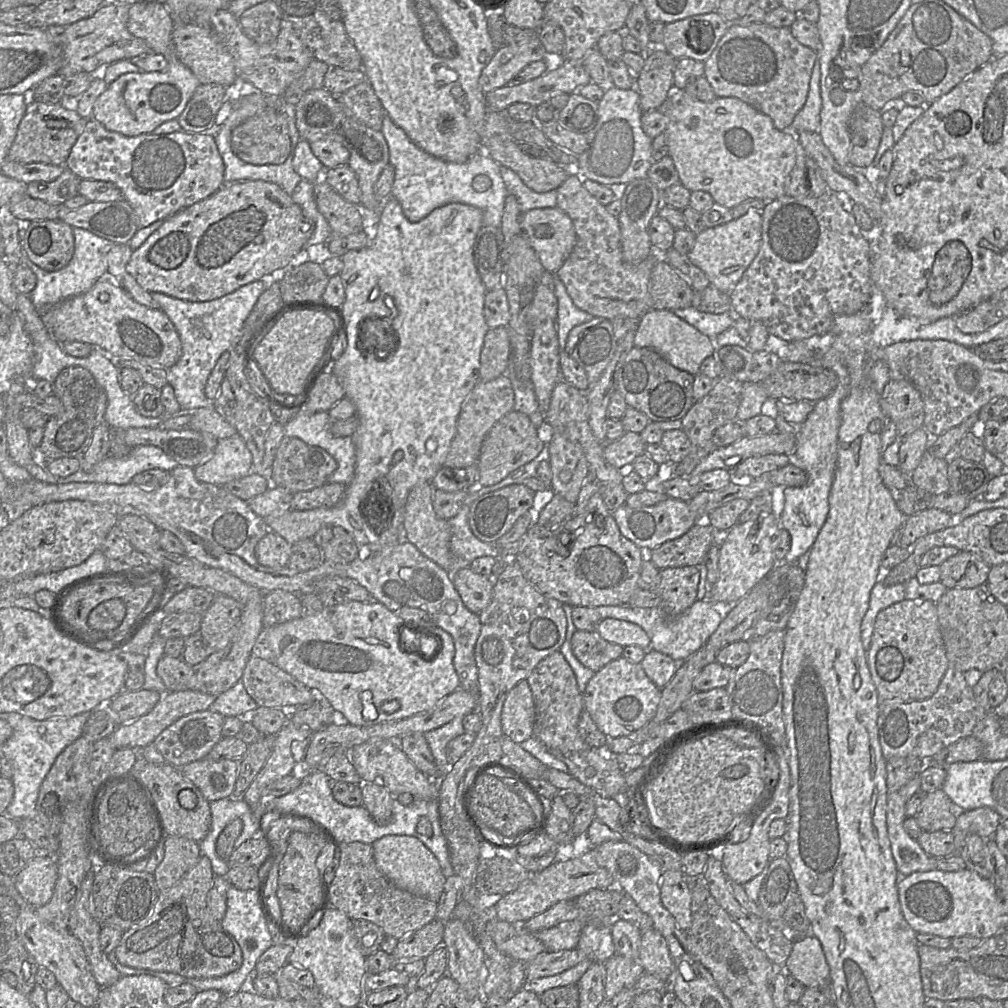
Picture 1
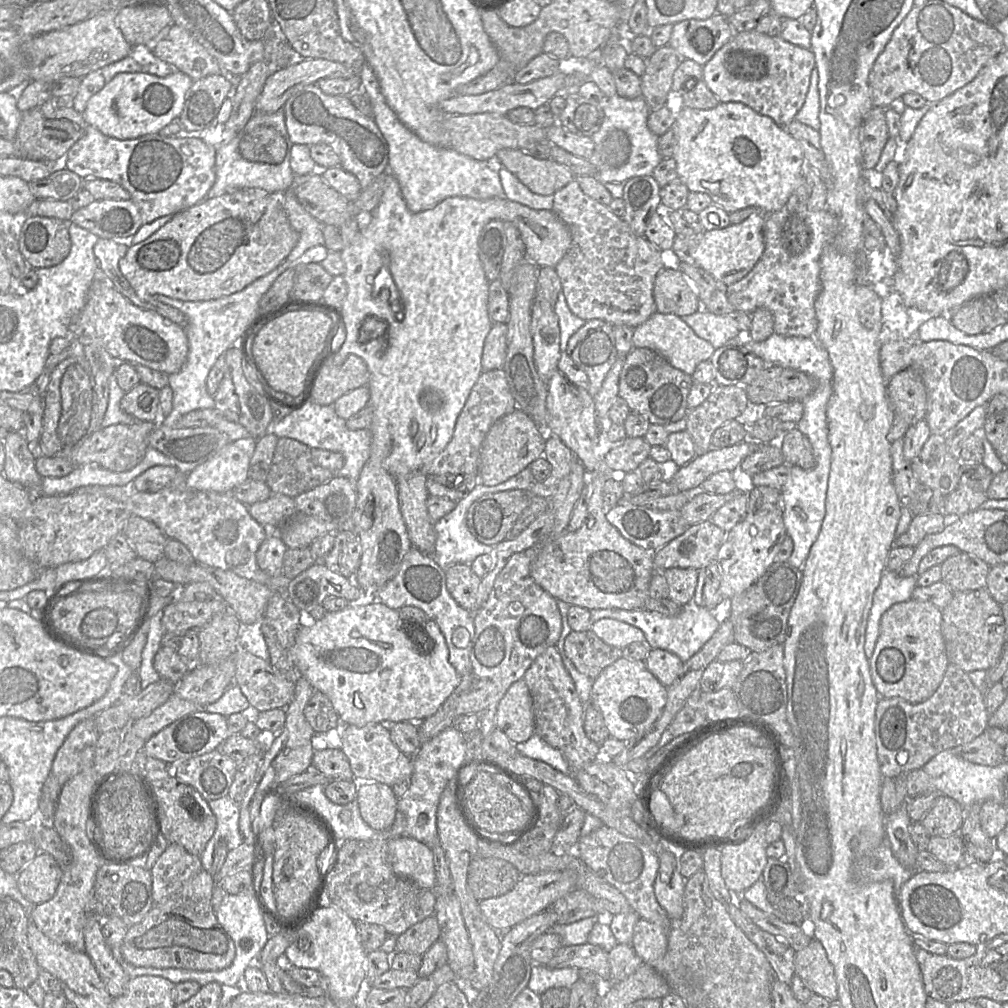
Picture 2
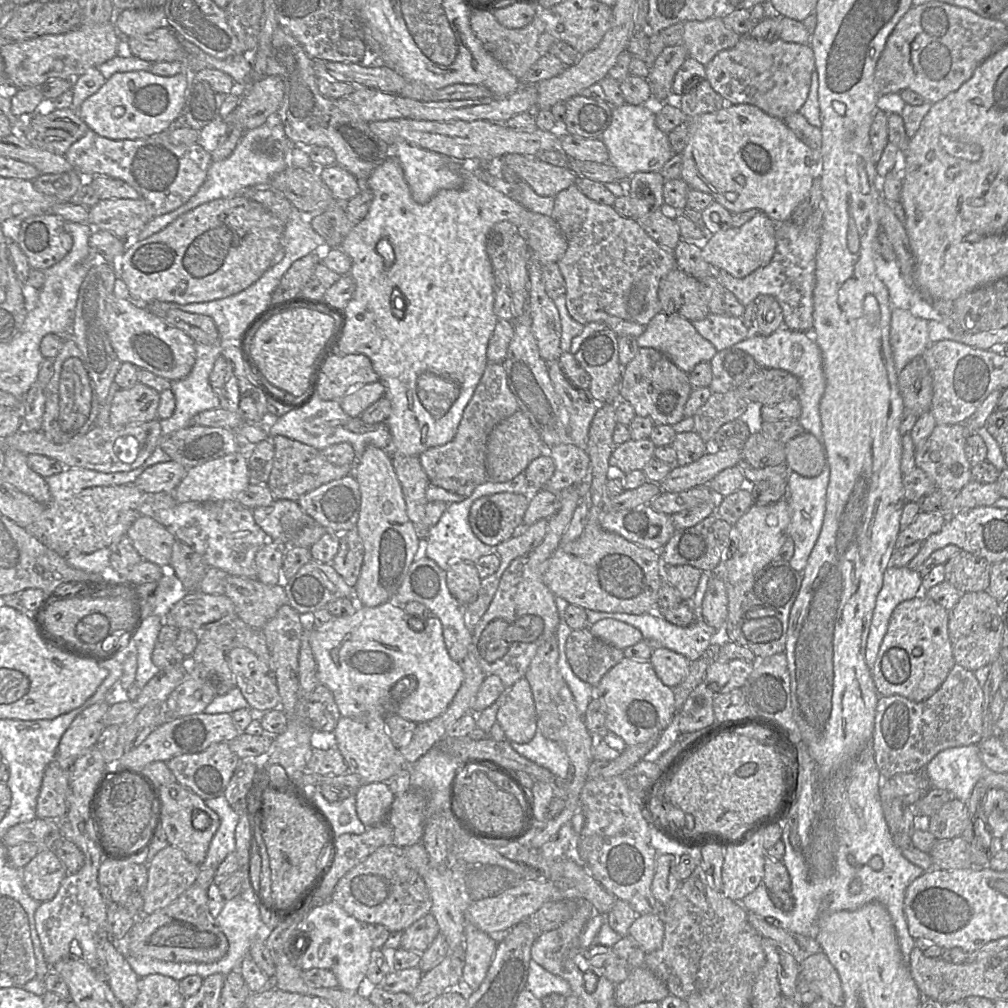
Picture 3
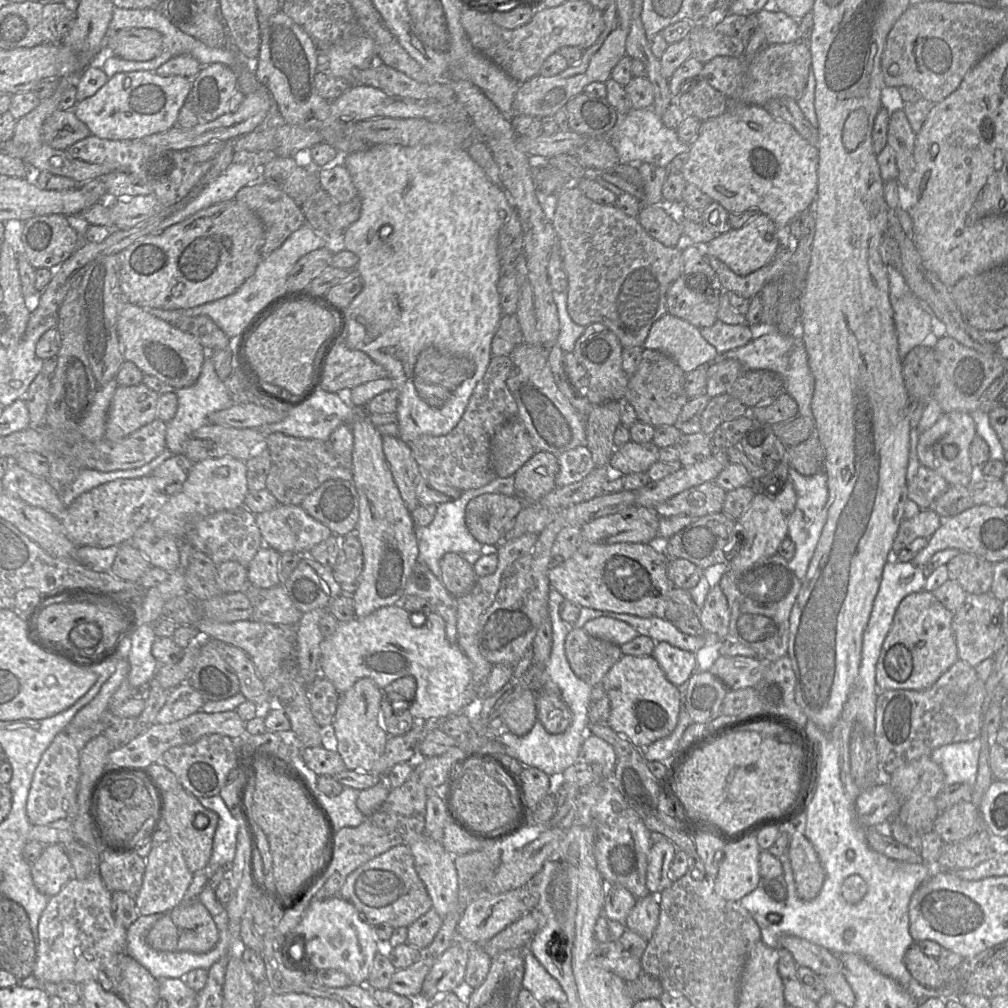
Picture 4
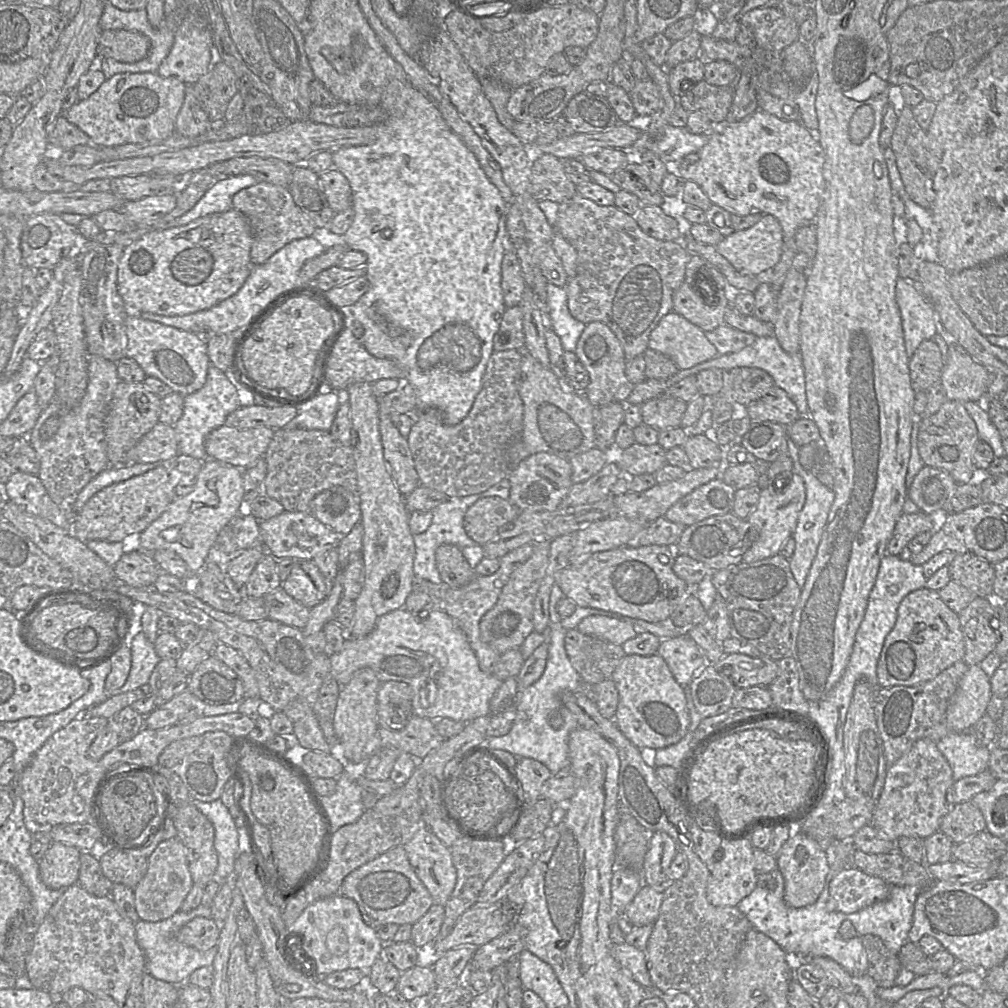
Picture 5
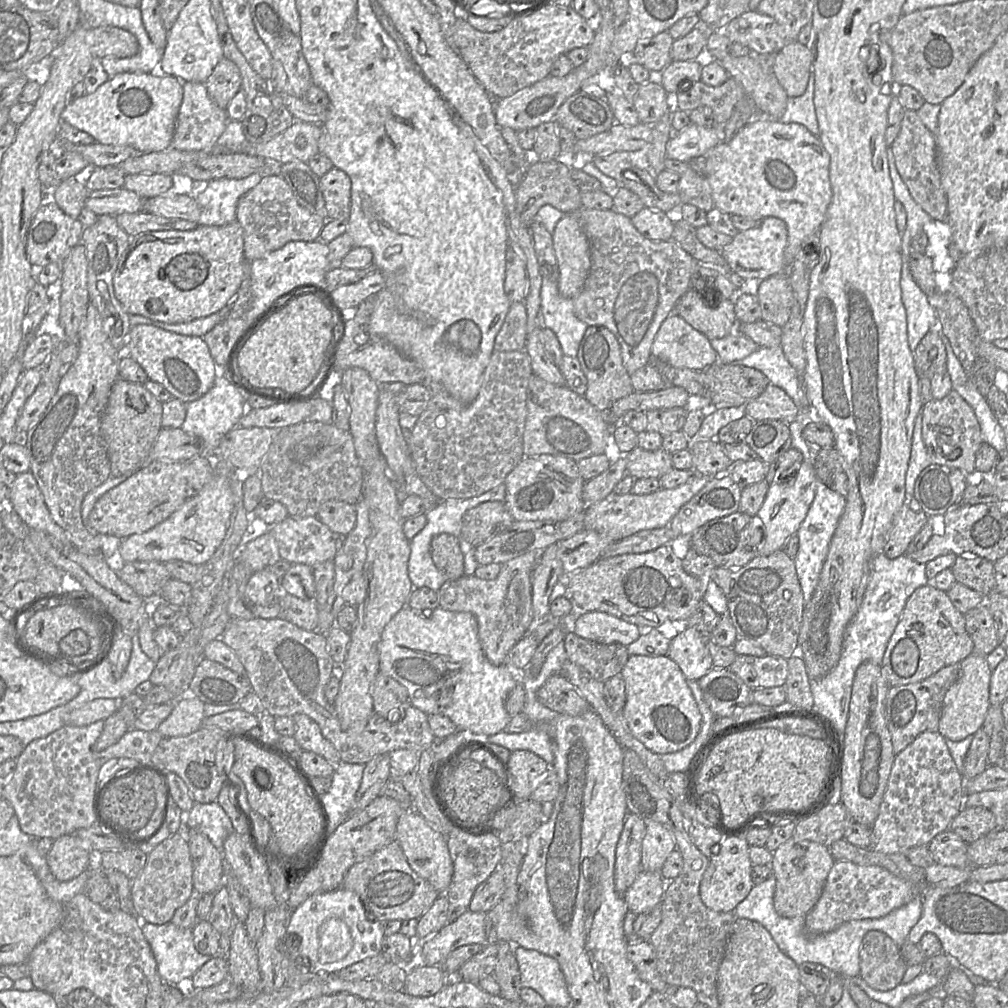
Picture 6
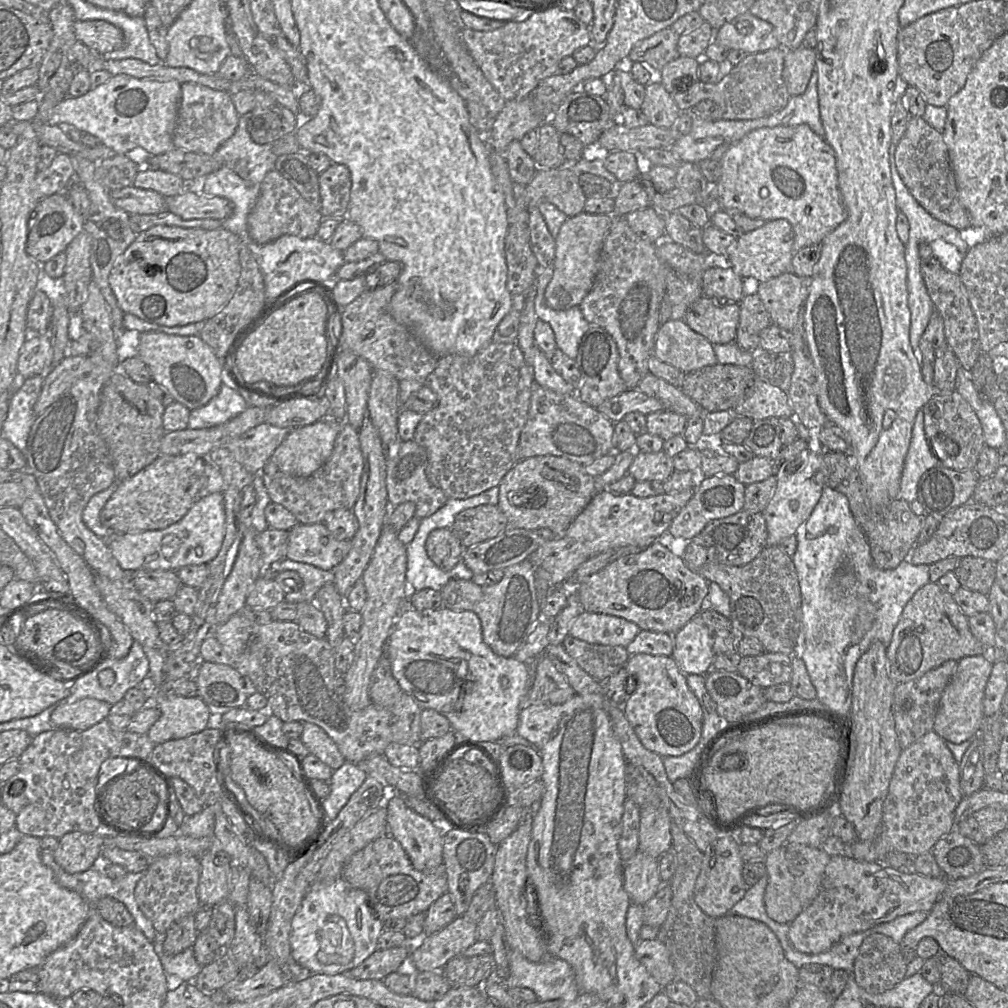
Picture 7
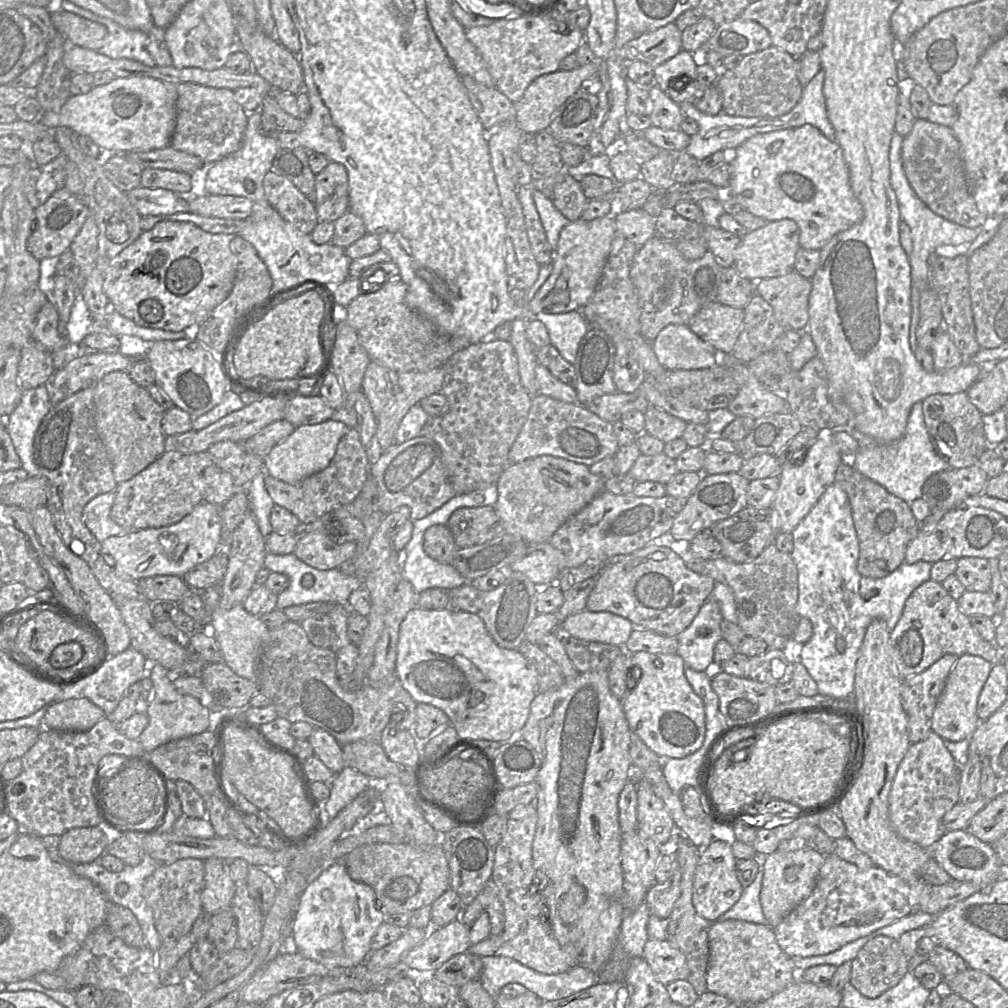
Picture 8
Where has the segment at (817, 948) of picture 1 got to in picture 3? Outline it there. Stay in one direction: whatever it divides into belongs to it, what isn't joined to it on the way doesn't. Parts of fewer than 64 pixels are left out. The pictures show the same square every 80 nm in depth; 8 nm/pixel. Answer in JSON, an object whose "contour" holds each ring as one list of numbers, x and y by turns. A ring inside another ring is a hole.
{"contour":[[822,951,799,963,799,973,819,997,827,1000,832,1007,843,1007,844,996,839,975]]}

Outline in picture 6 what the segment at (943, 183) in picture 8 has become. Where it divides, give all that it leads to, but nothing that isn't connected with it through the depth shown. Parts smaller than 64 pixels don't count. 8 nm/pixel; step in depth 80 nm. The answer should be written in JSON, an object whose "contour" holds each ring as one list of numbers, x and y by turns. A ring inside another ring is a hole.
{"contour":[[905,109,900,132,891,147,897,171,912,198,932,219,946,221,947,196,941,185,941,175,936,161,936,138,923,124,917,111]]}

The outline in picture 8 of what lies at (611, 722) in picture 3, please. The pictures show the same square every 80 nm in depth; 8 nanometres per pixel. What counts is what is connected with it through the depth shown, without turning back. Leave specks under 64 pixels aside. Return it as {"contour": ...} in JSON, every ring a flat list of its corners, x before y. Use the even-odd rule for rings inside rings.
{"contour":[[635,652,631,654,631,668,630,673,632,670,636,670,639,673,639,682,634,689,625,699,622,701,622,708,626,717,626,720,629,724,629,728,632,732,637,734,637,736,643,741,643,743,655,754,659,757,669,757,669,758,678,758,682,759,687,757,688,755,697,751,703,744,705,738,705,710,704,710,704,703,702,699,696,695,693,691,692,687,690,686,689,682,685,677,685,663,683,659,677,654,652,654,648,652]]}

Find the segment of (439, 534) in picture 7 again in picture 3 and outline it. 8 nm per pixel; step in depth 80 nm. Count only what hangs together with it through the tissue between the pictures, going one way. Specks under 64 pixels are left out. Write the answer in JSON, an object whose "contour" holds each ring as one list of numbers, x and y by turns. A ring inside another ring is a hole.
{"contour":[[451,561,445,573,448,590,458,601,467,605,476,598,481,578,474,563]]}

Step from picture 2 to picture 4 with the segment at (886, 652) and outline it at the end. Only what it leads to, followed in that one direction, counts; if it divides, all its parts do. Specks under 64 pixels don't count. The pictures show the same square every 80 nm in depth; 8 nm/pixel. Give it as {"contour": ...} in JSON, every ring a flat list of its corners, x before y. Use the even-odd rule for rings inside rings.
{"contour":[[922,590,904,597,896,609,876,663,878,690,921,691,931,687,959,660,952,620,953,613,932,592]]}

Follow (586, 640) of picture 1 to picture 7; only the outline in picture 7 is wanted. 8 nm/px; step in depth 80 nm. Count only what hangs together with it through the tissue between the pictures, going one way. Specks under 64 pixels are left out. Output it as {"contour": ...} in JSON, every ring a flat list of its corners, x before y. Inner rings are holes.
{"contour":[[569,634,562,645,586,673,601,683,623,668,630,657,623,646,591,644]]}

